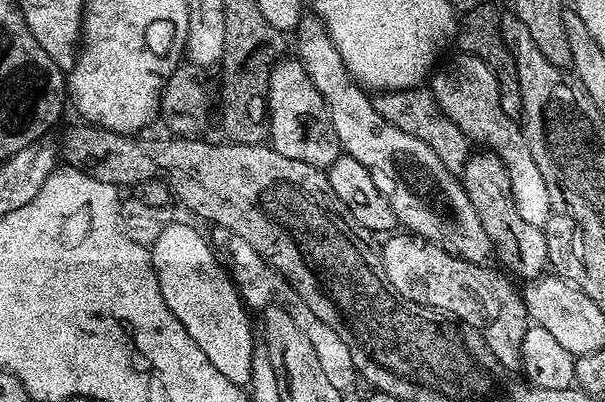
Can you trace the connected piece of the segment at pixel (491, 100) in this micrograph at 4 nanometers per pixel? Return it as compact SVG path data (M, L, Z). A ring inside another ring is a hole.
M466 54L458 55L453 57L444 68L439 66L434 69L429 80L431 95L439 103L440 110L467 135L468 141L475 143L476 140L479 143L476 145L482 146L486 151L495 153L497 158L501 158L501 162L509 174L511 193L513 194L513 202L517 206L517 214L521 214L521 218L525 218L525 222L529 222L529 226L546 229L551 217L549 189L545 187L545 177L542 176L541 170L537 170L537 162L533 162L533 154L529 150L527 139L523 137L522 127L516 121L507 117L505 110L501 110L499 77L496 76L492 68L485 66L485 62L481 62L481 58Z

